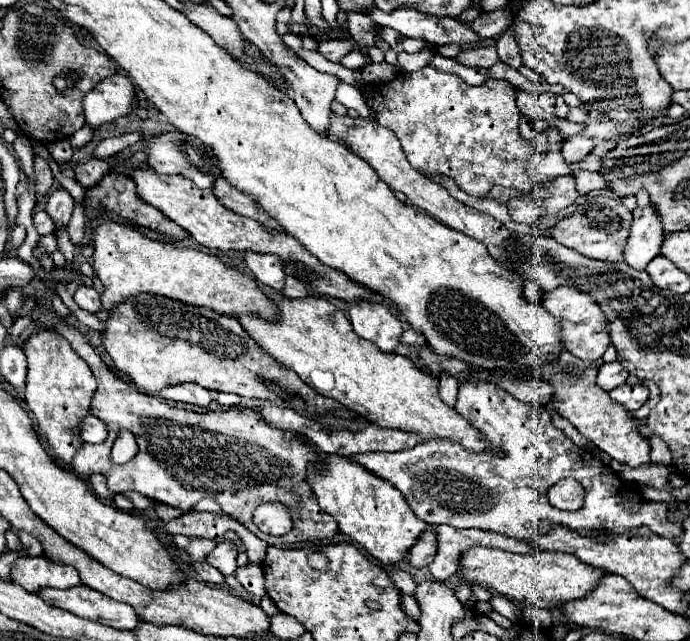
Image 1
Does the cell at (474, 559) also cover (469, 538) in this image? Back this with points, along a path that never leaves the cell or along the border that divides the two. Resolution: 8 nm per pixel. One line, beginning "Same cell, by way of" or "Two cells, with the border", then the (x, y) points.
Two cells, with the border (458, 572), (460, 570), (461, 554), (477, 546), (501, 549), (505, 552), (517, 554), (536, 554), (539, 551)

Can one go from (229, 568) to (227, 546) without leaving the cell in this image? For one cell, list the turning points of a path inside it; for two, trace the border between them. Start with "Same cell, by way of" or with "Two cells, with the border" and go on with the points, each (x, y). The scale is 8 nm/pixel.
Same cell, by way of (225, 557)

